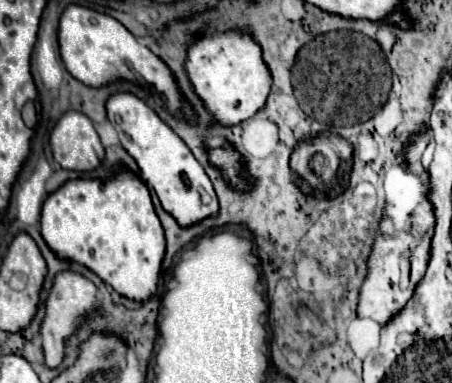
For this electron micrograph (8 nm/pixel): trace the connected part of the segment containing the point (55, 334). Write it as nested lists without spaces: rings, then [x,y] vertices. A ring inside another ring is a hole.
[[[70,269],[56,273],[54,285],[52,285],[50,295],[46,299],[46,315],[40,323],[40,333],[44,339],[44,357],[46,357],[48,367],[56,367],[62,363],[64,341],[68,339],[68,335],[72,335],[72,331],[78,329],[84,315],[96,307],[94,293],[96,293],[96,285],[92,281],[88,281],[86,277],[82,277],[80,273],[74,273]]]

